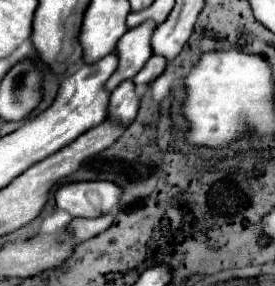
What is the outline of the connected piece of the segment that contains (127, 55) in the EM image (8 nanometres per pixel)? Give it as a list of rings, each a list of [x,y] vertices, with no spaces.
[[[145,22],[125,32],[125,36],[117,42],[115,54],[119,58],[119,66],[105,84],[107,92],[113,92],[121,82],[133,78],[143,68],[143,64],[153,56],[151,52],[151,32],[153,30],[155,30],[155,24]]]

